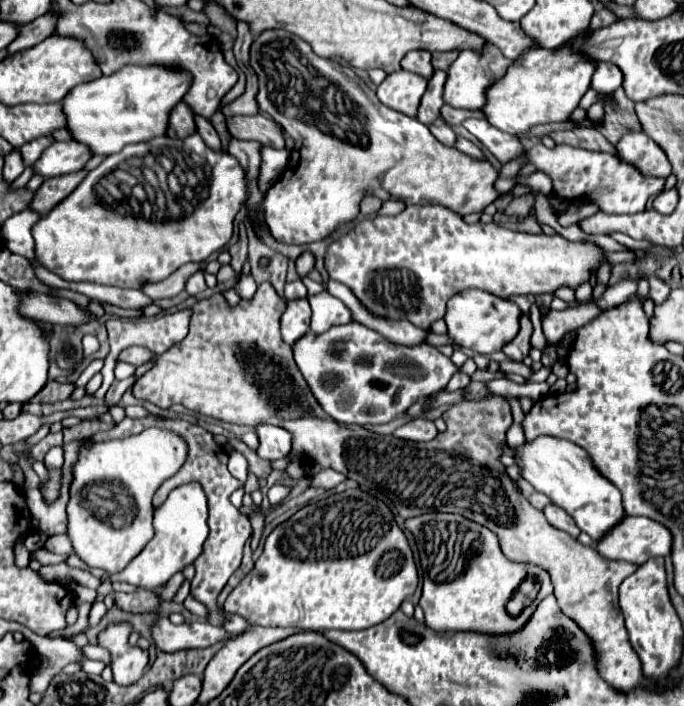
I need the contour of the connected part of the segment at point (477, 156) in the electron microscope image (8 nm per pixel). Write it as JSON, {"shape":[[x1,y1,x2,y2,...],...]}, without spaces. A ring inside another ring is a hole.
{"shape":[[457,138,455,148,457,148,459,152,467,154,467,156,473,156,473,160,485,160,485,154,483,154,473,142,469,142,469,140,465,140,465,138]]}

